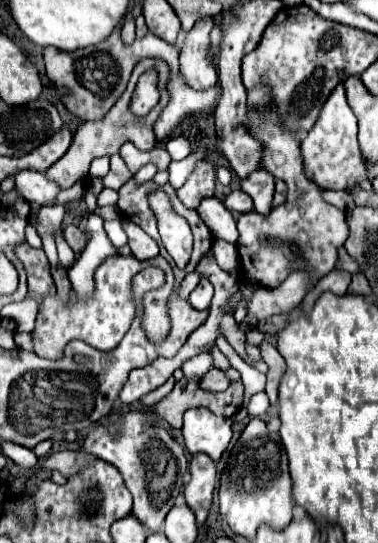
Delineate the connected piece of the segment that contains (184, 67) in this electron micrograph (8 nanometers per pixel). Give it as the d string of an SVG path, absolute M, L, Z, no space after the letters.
M199 19L187 33L181 47L179 63L183 81L191 89L209 89L217 85L215 67L207 61L209 53L209 33L213 29L213 19Z

